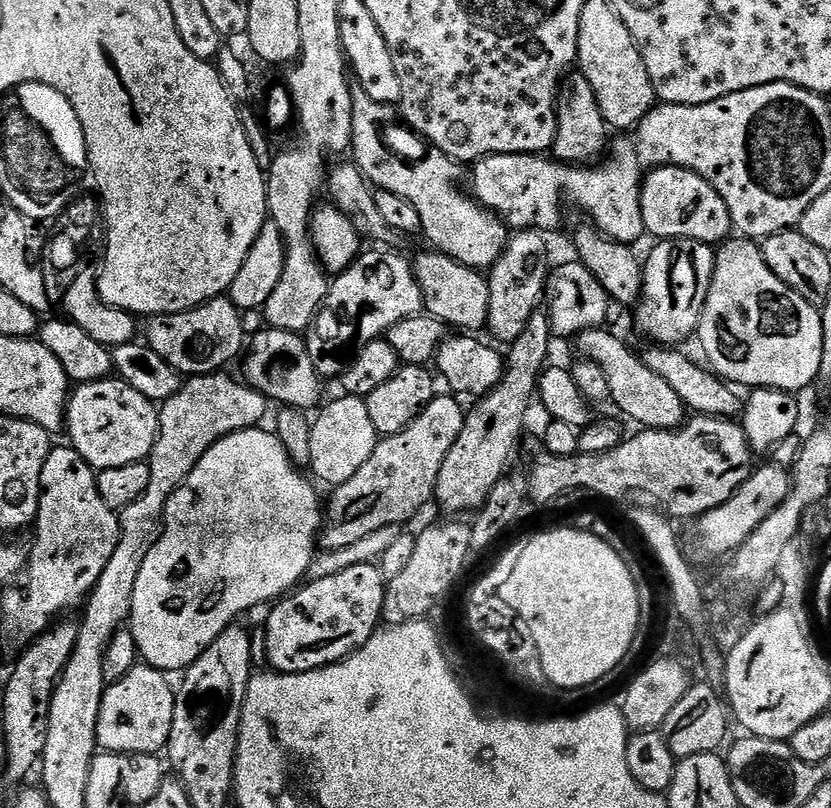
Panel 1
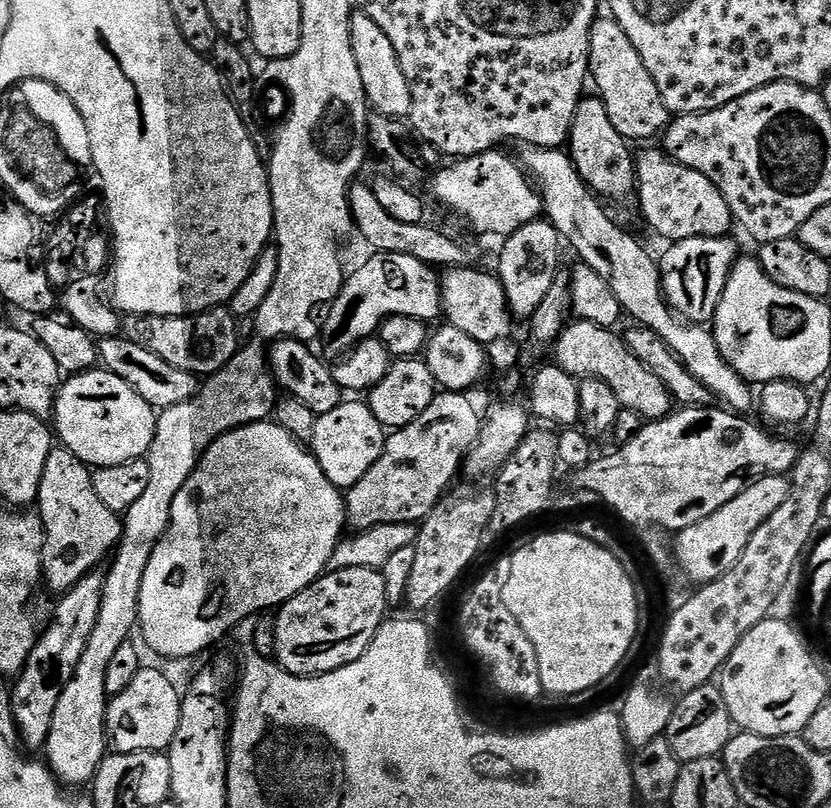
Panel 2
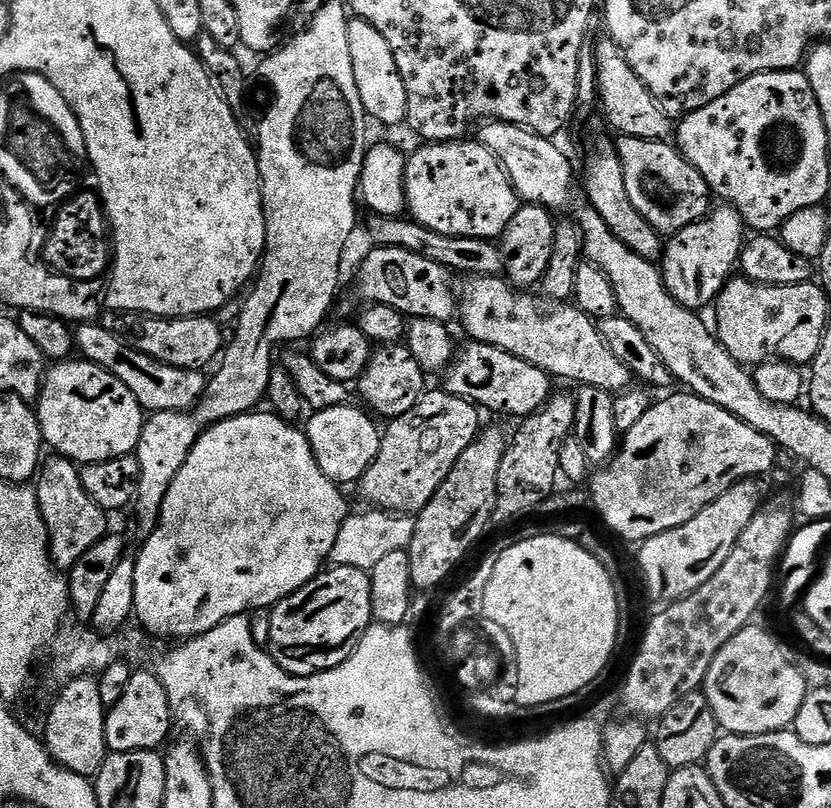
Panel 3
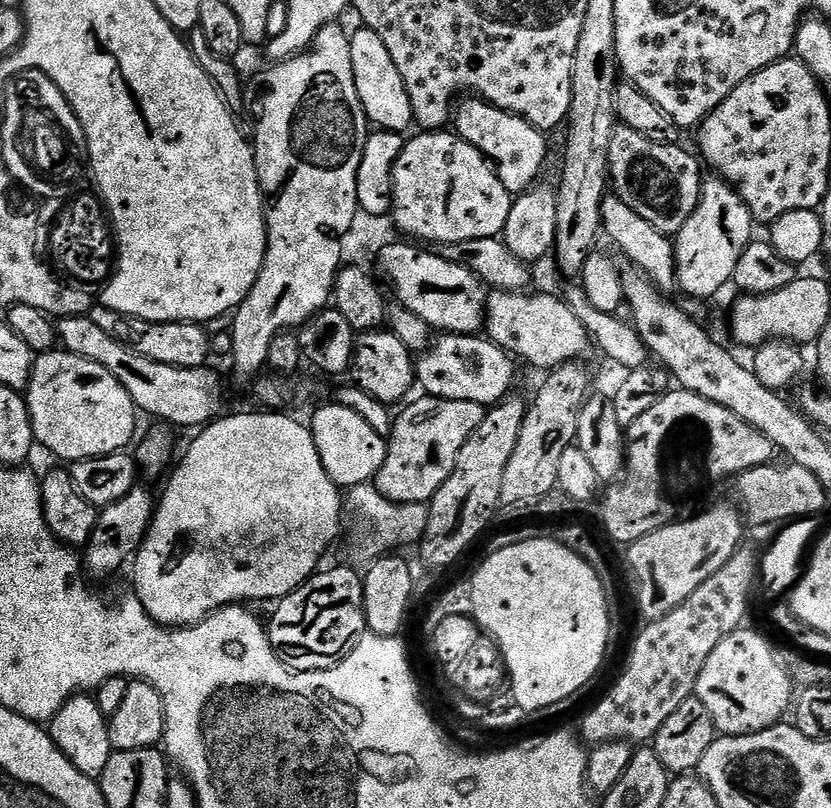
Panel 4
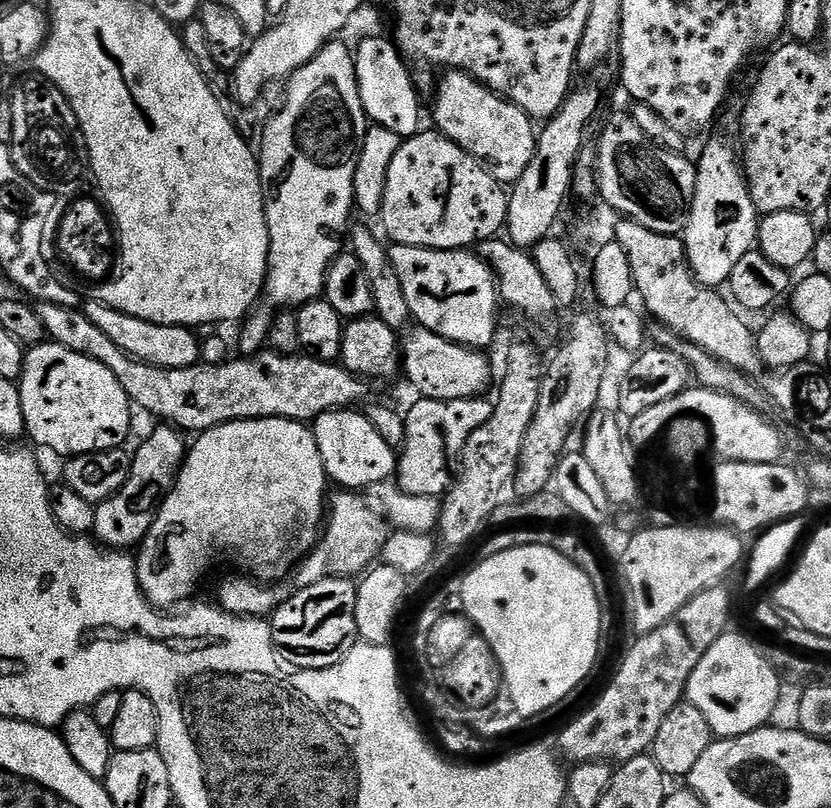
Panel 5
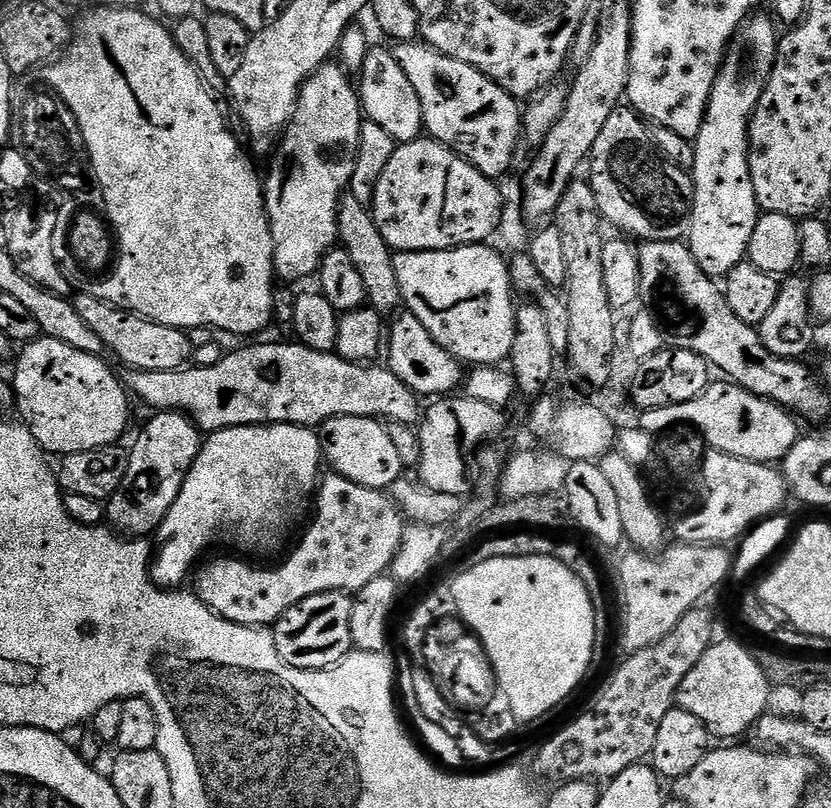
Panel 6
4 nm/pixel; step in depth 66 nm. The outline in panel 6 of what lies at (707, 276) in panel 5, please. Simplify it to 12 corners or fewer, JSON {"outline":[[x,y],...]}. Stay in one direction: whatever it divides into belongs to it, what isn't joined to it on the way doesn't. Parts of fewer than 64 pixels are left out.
{"outline":[[775,19],[733,37],[694,141],[686,243],[713,278],[745,263],[762,215],[752,115]]}

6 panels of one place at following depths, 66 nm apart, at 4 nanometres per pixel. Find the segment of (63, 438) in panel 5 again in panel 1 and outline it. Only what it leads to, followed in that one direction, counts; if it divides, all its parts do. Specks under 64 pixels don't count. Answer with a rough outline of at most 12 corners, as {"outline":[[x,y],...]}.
{"outline":[[125,380],[76,384],[67,443],[92,468],[147,461],[157,405]]}

